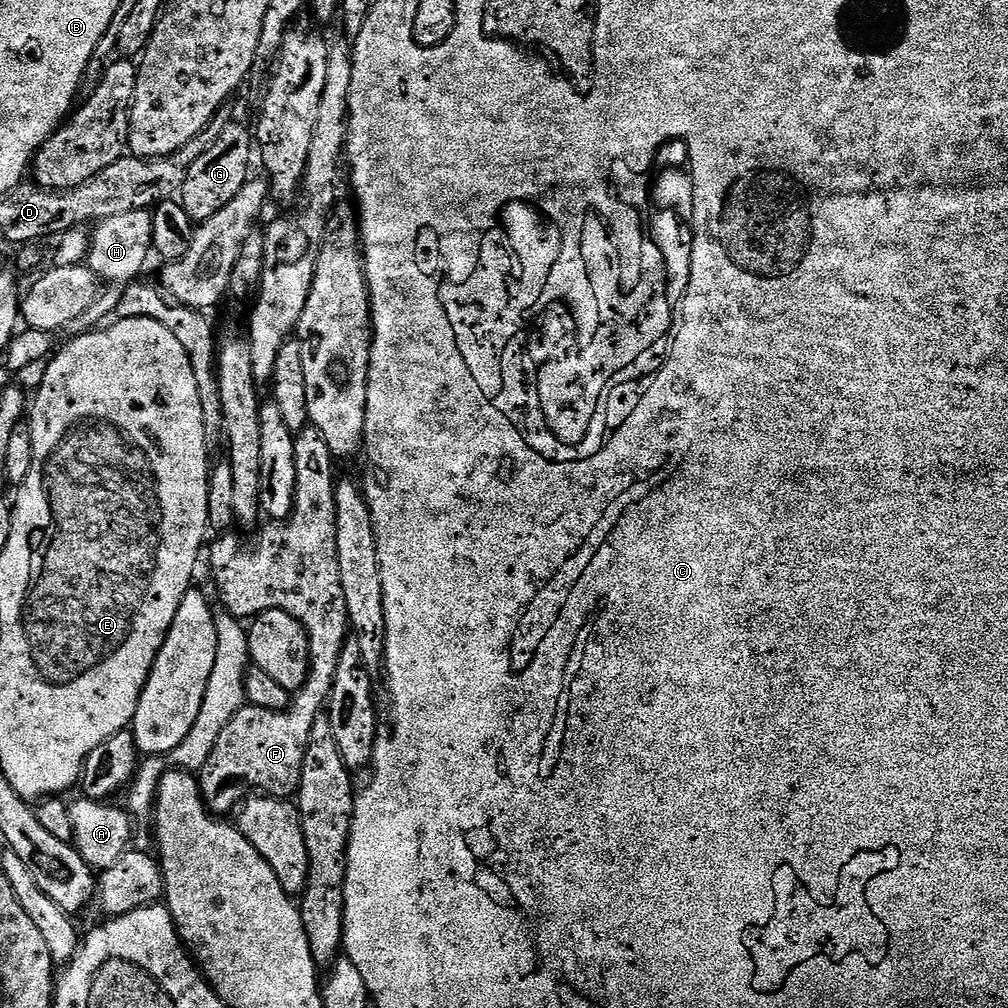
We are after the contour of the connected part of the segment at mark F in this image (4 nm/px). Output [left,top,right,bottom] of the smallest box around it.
[199,707,317,814]

